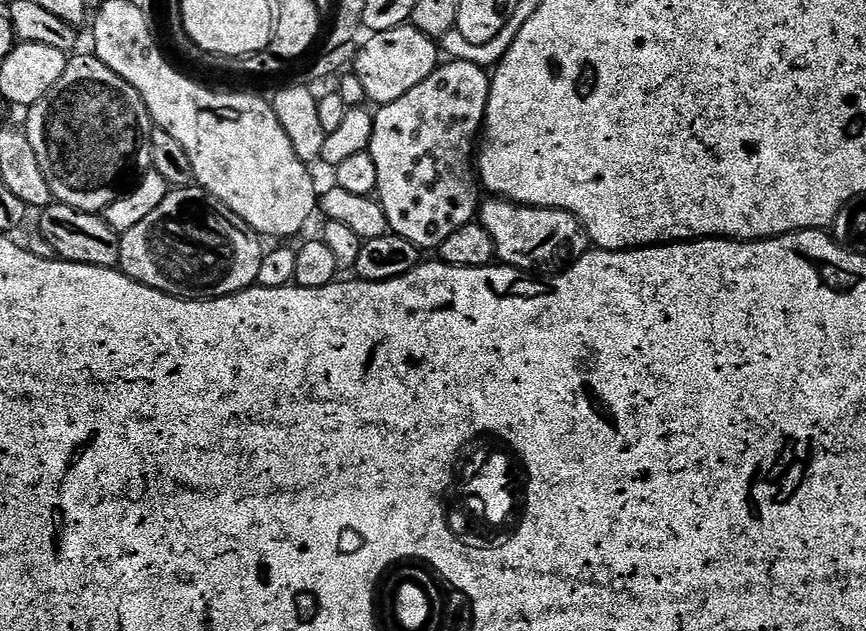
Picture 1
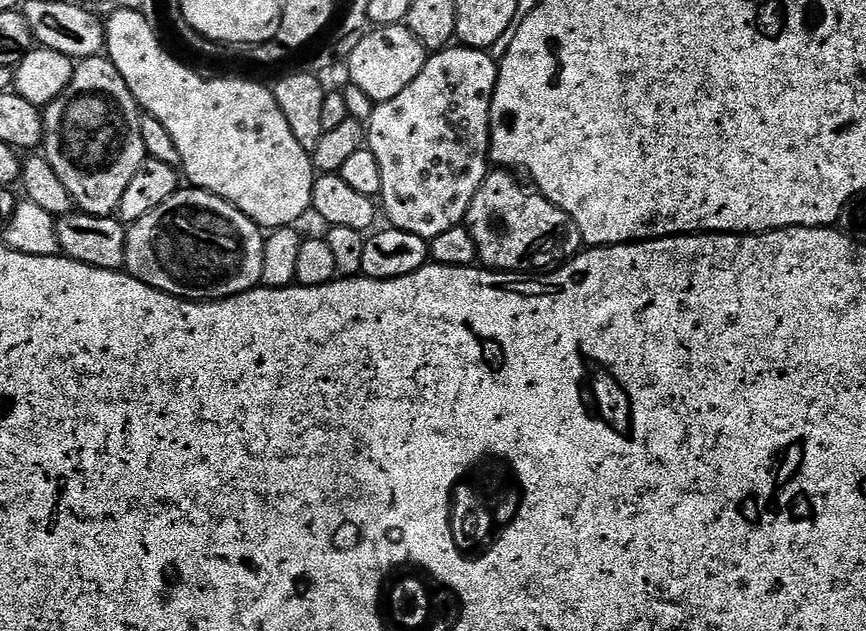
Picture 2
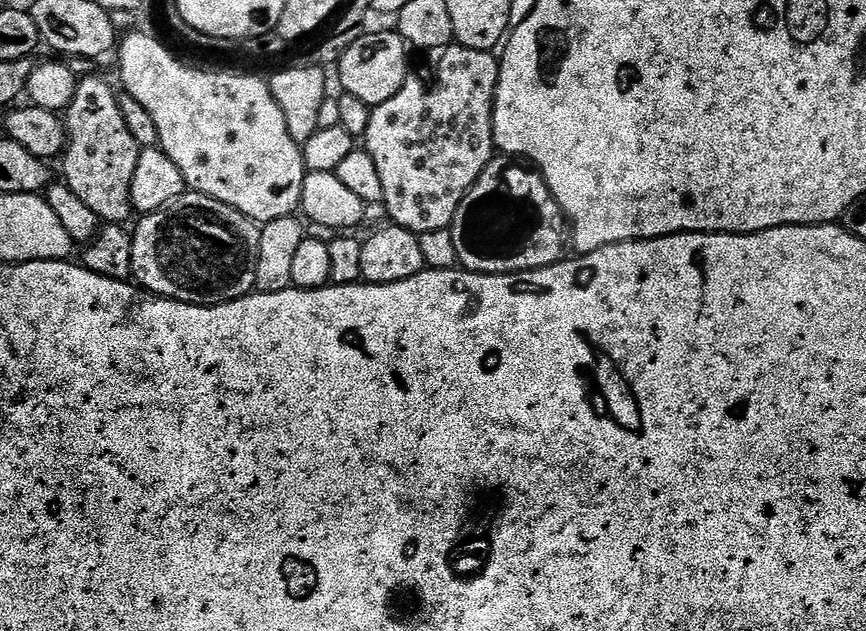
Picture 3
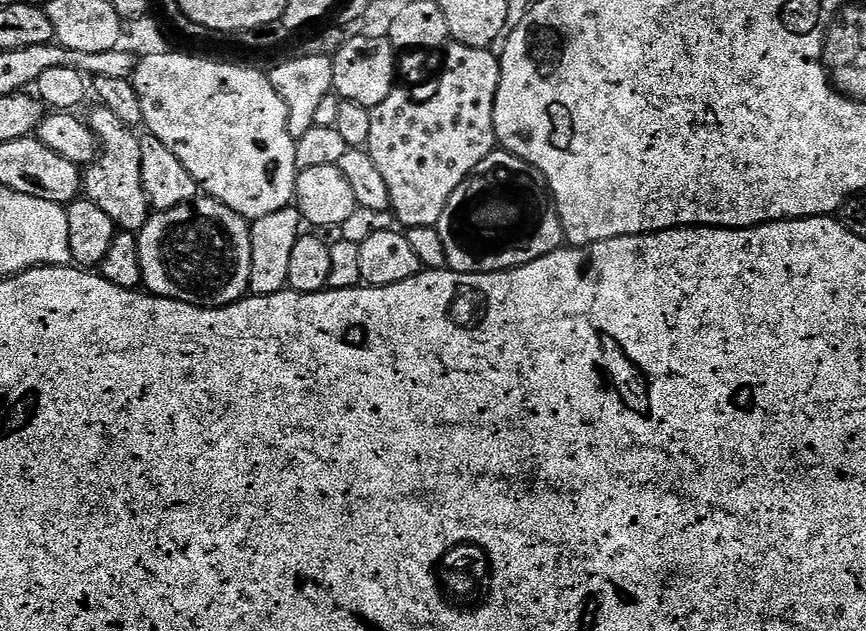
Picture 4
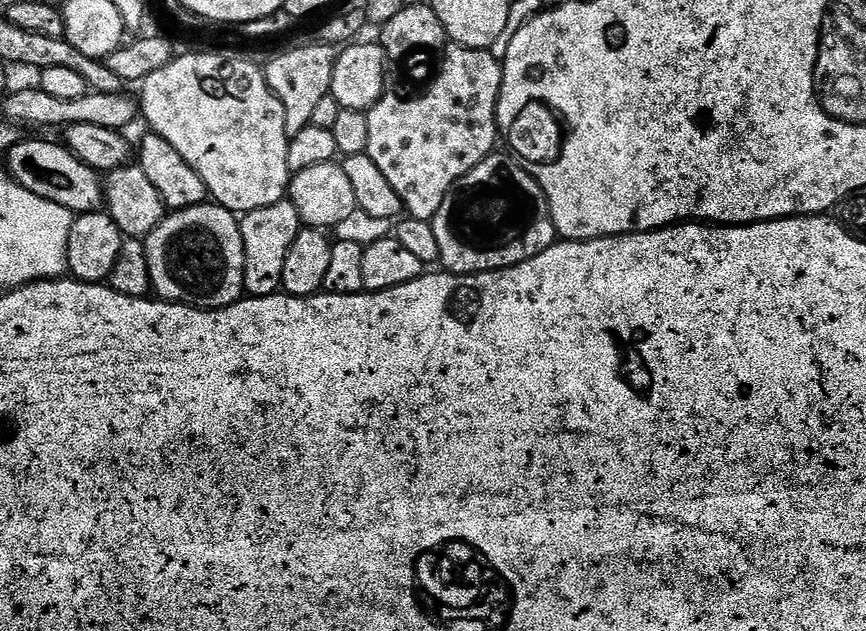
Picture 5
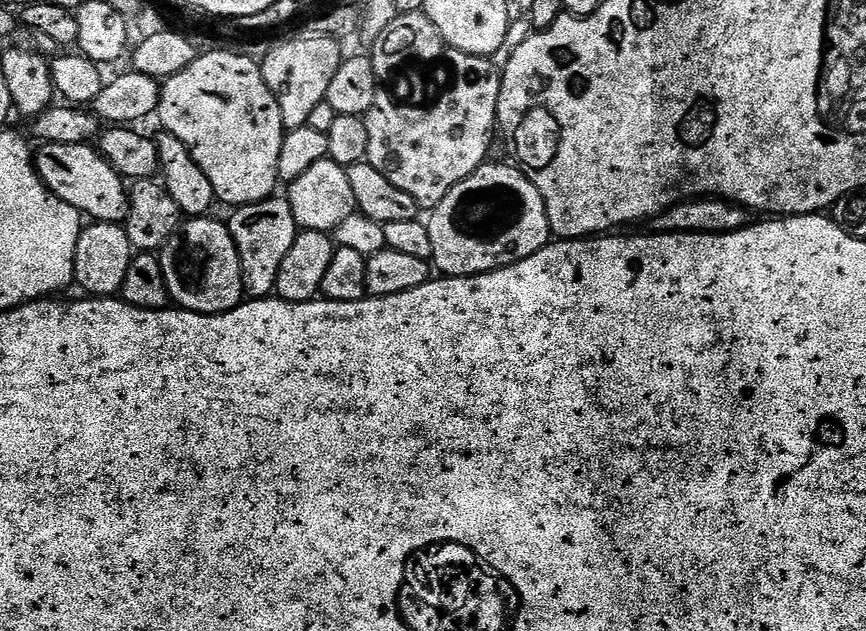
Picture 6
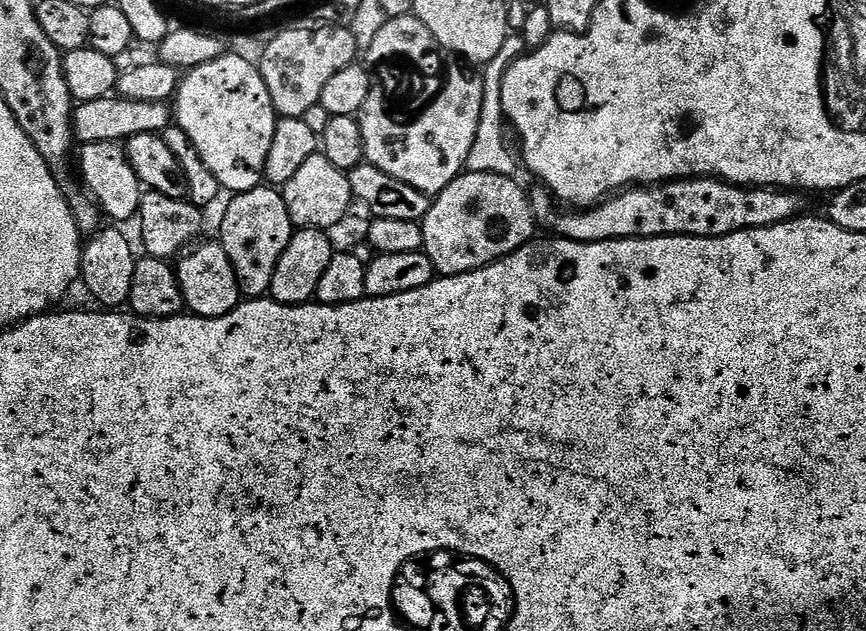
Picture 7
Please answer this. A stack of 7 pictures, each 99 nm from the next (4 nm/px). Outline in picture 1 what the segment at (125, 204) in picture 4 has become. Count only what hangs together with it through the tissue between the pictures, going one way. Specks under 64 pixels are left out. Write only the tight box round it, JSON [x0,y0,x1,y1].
[26,54,154,214]

